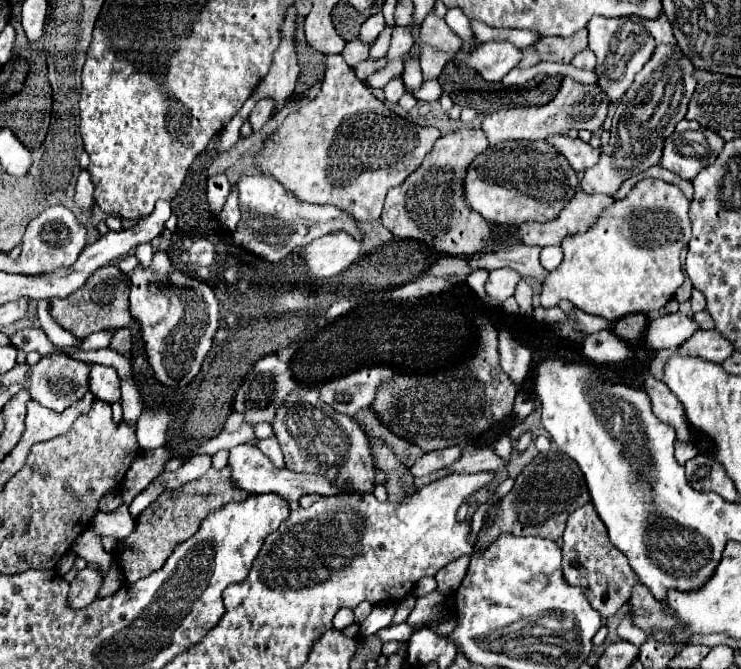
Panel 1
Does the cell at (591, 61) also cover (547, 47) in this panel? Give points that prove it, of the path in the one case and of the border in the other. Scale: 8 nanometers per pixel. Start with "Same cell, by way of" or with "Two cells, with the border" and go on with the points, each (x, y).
Two cells, with the border (571, 63), (574, 60), (574, 57), (576, 57), (576, 55), (580, 55), (580, 53), (583, 50), (586, 50), (588, 47)

